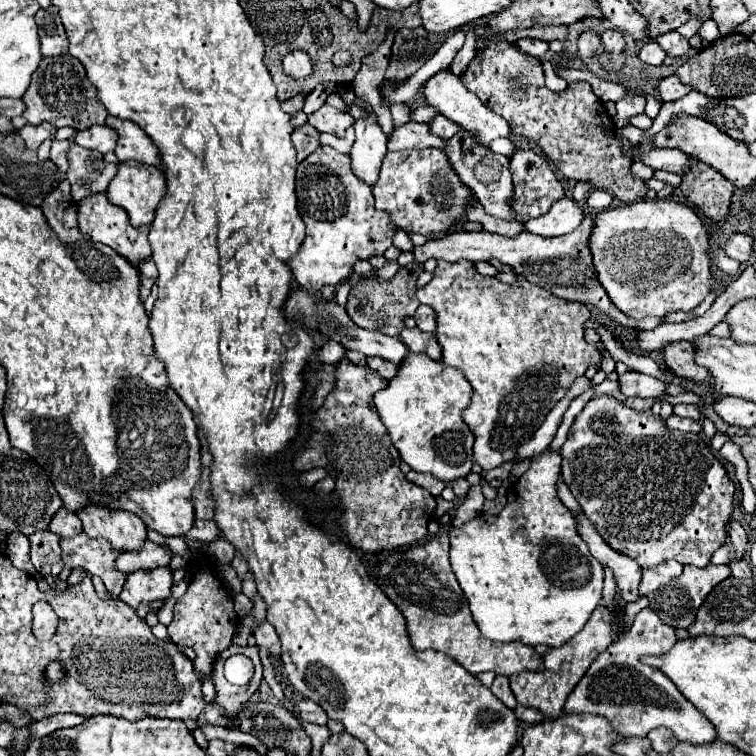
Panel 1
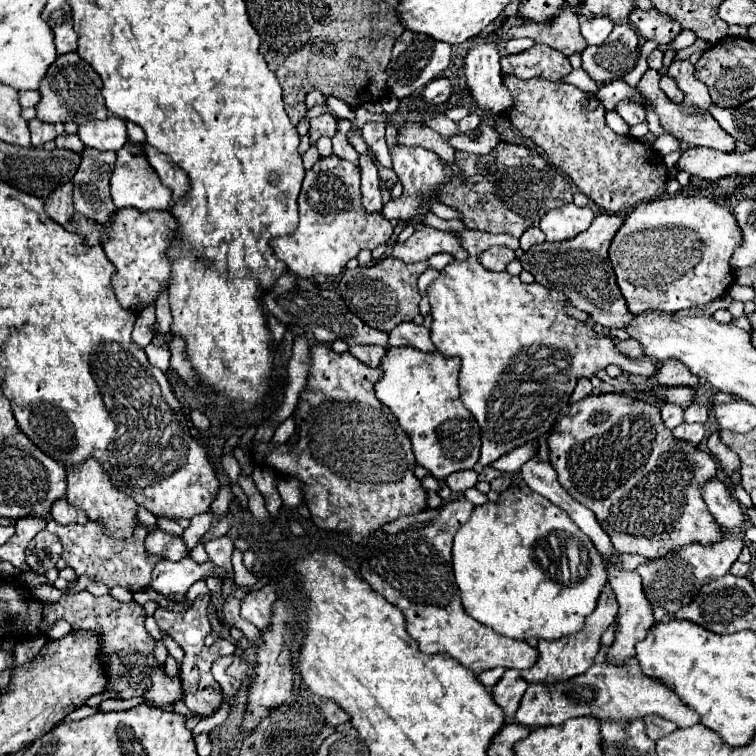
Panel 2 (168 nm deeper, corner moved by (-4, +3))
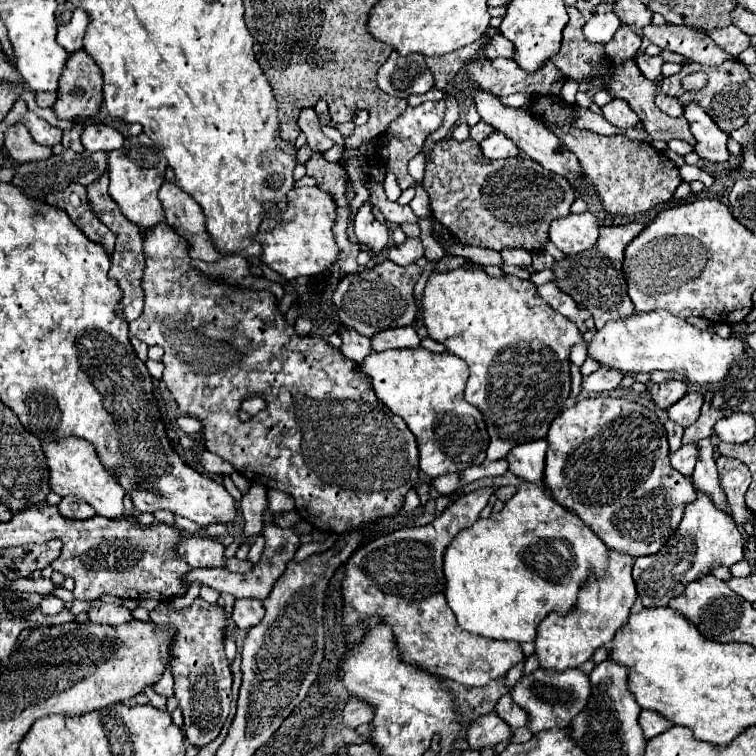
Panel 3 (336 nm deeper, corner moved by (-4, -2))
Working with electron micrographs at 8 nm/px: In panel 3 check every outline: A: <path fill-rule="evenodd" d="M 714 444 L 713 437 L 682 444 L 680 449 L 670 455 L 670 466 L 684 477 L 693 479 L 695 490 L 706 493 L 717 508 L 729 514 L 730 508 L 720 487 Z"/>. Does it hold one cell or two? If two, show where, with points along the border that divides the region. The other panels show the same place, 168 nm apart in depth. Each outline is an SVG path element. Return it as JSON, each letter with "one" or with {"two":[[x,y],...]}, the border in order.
{"A":{"two":[[695,442],[697,456],[691,478]]}}

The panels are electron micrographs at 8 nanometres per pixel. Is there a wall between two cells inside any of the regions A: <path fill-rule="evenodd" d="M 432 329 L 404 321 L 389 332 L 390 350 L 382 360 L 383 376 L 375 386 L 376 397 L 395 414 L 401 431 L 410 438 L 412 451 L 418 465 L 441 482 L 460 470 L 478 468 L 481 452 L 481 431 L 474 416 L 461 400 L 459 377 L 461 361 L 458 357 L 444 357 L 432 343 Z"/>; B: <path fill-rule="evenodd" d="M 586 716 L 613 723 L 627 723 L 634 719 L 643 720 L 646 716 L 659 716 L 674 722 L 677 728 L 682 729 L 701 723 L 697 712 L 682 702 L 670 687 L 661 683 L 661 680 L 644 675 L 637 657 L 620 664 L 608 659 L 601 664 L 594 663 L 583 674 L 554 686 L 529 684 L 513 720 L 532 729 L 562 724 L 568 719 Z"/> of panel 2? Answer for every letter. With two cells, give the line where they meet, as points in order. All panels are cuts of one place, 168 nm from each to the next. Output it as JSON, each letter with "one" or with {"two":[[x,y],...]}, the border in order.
{"A":{"two":[[391,347],[409,345],[424,352],[437,351]]},"B":"one"}

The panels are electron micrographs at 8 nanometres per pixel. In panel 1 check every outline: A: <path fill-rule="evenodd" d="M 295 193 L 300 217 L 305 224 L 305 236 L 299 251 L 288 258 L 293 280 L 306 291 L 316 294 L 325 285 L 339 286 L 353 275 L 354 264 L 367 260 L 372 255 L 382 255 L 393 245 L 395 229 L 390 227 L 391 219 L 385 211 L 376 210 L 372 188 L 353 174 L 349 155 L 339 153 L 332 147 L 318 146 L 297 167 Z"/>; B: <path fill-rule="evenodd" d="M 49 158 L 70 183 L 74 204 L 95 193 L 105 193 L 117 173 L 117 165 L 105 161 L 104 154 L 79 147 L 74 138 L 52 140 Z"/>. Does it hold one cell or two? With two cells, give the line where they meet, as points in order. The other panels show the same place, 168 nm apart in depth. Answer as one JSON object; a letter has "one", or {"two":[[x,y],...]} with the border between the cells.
{"A":"one","B":{"two":[[69,140],[70,148],[66,155],[68,168],[64,173]]}}

